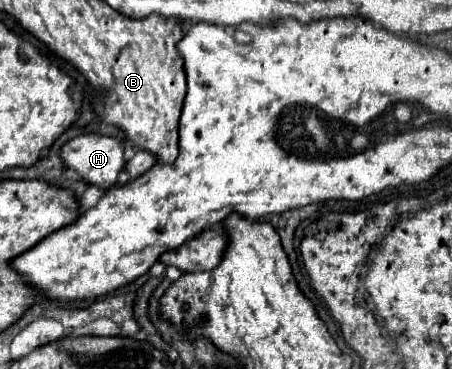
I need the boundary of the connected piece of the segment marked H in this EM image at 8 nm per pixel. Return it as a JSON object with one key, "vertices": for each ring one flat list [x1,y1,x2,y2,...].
{"vertices":[[78,135,62,145,60,159,66,167,74,169,88,185,108,189,116,183,124,167,122,143,106,135]]}

